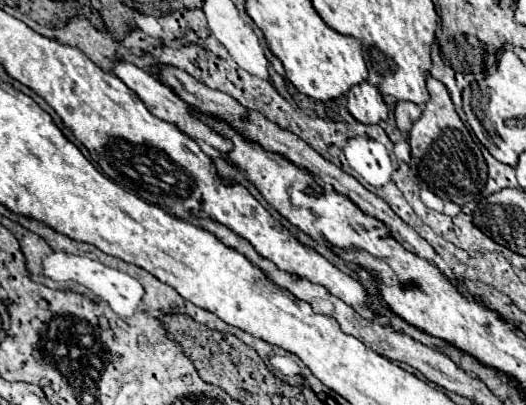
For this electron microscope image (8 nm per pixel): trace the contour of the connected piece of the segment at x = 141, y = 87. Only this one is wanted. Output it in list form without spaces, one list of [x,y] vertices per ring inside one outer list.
[[[113,61],[113,73],[115,73],[129,89],[133,89],[133,91],[141,97],[141,101],[147,105],[147,109],[149,109],[155,117],[159,117],[159,119],[163,119],[163,121],[169,121],[169,123],[175,123],[175,125],[181,125],[181,129],[183,129],[187,135],[191,135],[193,139],[203,139],[207,145],[211,145],[211,147],[217,149],[217,151],[231,151],[231,141],[227,141],[225,137],[217,135],[205,121],[191,117],[191,115],[189,115],[189,111],[191,111],[189,105],[183,103],[167,85],[163,85],[163,83],[161,83],[159,79],[155,79],[151,73],[139,69],[139,67],[135,67],[133,63],[127,63],[127,61]]]

